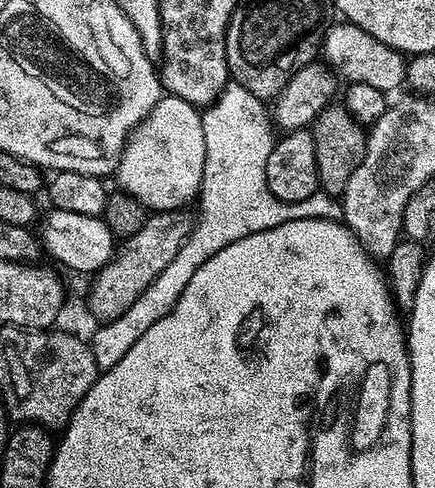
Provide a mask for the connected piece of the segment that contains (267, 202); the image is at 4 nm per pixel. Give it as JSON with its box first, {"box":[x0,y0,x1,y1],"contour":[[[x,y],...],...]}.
{"box":[91,80,341,371],"contour":[[[230,80],[216,101],[202,112],[203,143],[205,144],[205,162],[201,180],[201,215],[196,216],[191,235],[181,244],[179,255],[167,263],[166,269],[159,274],[159,279],[123,311],[123,315],[114,321],[98,324],[91,336],[93,354],[98,370],[104,371],[115,367],[131,346],[139,340],[154,323],[159,323],[179,303],[179,295],[187,288],[187,283],[215,255],[247,235],[259,231],[271,231],[279,223],[291,219],[301,219],[308,215],[337,215],[341,213],[341,202],[328,195],[314,195],[302,201],[281,201],[269,189],[267,183],[267,159],[275,144],[275,126],[271,120],[266,102],[259,100],[247,87]]]}

